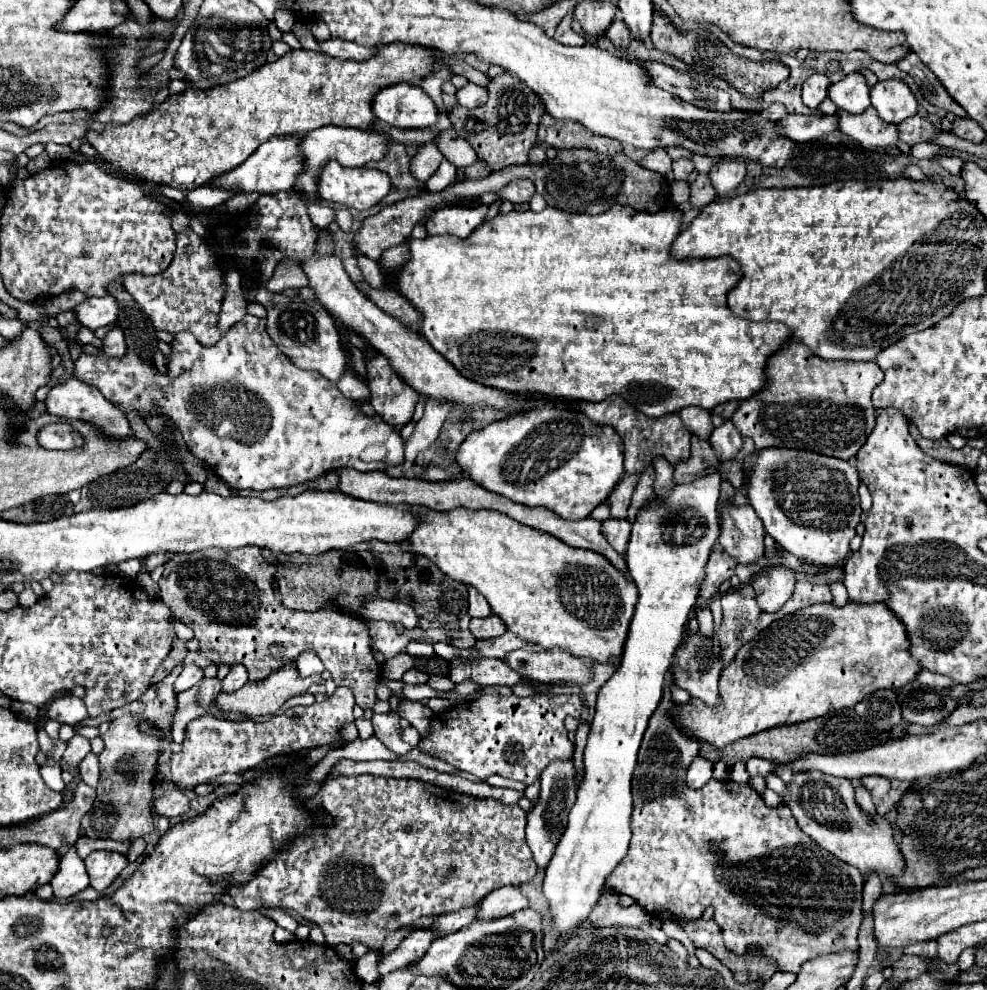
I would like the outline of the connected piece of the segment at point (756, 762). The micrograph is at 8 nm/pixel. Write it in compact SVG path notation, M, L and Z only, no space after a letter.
M753 757L753 759L749 759L747 761L747 773L751 775L751 777L755 777L755 775L769 775L769 773L773 773L773 767L775 767L777 763L771 763L771 761L765 761L765 759L757 759L757 757Z

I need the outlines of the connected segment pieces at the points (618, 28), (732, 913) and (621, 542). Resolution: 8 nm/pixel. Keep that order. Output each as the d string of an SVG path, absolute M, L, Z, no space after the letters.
M617 13L617 17L613 19L613 23L607 27L607 39L615 45L615 49L617 47L629 47L629 41L631 41L631 35L629 35L629 29L627 29L627 25L623 23L623 19L621 19L621 15Z
M669 681L669 685L665 687L661 705L657 707L657 711L653 713L653 717L649 719L649 727L643 735L643 743L639 749L639 761L633 773L633 837L631 837L631 845L629 845L629 853L621 859L621 863L613 869L613 873L607 877L605 885L617 889L623 895L633 897L643 909L647 909L653 917L661 917L661 921L693 921L693 919L701 919L707 907L713 907L713 919L715 923L721 927L723 931L723 943L729 951L737 953L737 955L745 955L749 951L755 951L757 955L767 957L769 961L773 961L777 965L777 971L787 971L787 973L799 973L801 965L817 955L825 955L825 953L835 953L835 951L857 951L857 929L861 925L863 913L861 913L861 889L863 889L863 875L857 871L857 867L837 859L835 855L829 855L829 851L817 847L817 843L813 843L813 839L809 839L797 825L797 821L793 819L789 807L779 805L779 807L767 807L761 799L761 795L751 787L751 785L737 785L735 781L717 781L711 779L705 787L701 789L689 789L685 783L685 773L687 767L691 765L693 757L697 757L697 753L701 751L701 743L695 739L689 739L683 731L677 729L677 725L667 719L667 711L673 707L671 703L671 693L669 687L673 683Z
M607 519L607 521L603 521L601 533L617 553L625 555L629 535L631 535L631 523L627 519Z

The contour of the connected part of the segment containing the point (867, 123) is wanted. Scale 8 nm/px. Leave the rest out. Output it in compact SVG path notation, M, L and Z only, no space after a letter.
M873 107L865 109L859 115L839 111L839 131L857 139L863 147L893 147L897 145L897 127L893 123L885 123Z

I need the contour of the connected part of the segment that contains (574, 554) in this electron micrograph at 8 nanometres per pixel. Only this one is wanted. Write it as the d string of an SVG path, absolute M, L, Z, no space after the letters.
M413 507L413 513L419 515L421 525L415 529L407 545L417 555L431 559L451 579L473 585L511 633L545 649L561 647L581 659L597 663L611 663L621 657L635 613L637 585L633 585L633 579L615 569L603 555L589 549L569 547L539 531L527 531L527 527L521 527L521 523L497 511L465 511L459 507L449 513L439 513L425 507Z

